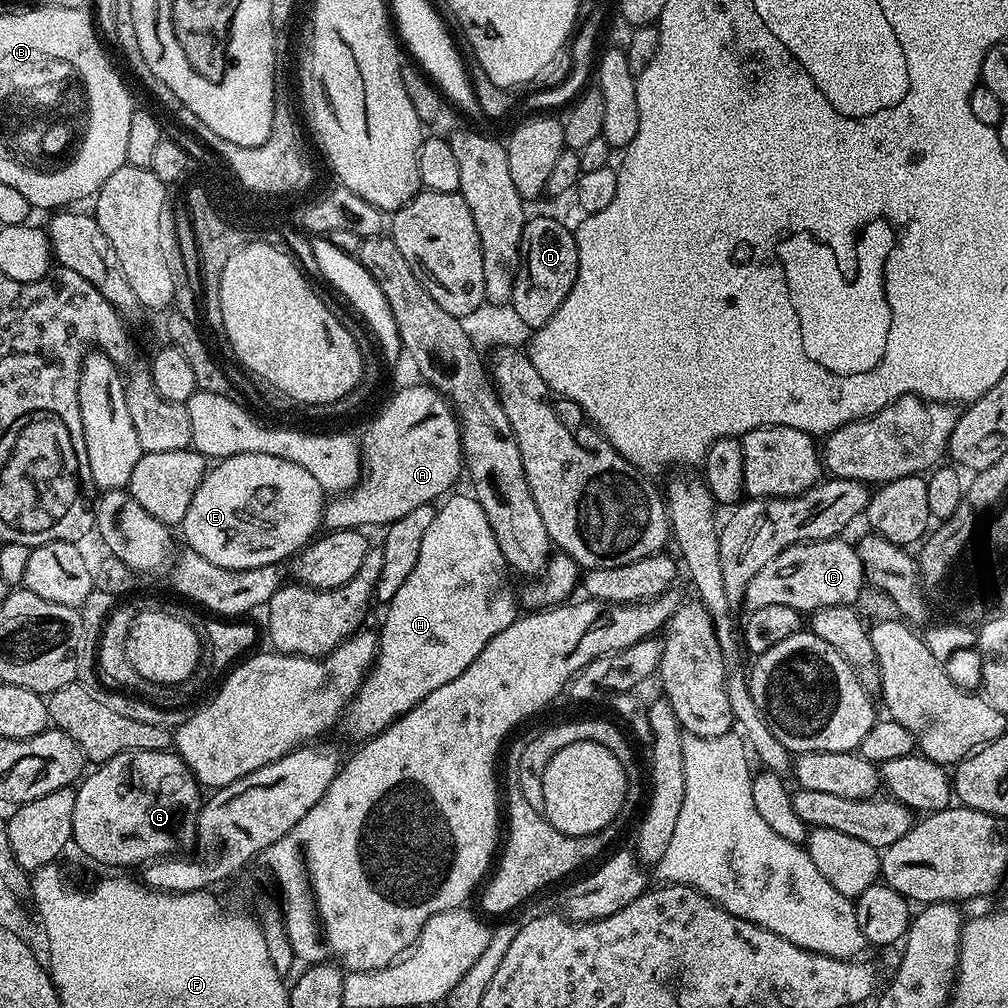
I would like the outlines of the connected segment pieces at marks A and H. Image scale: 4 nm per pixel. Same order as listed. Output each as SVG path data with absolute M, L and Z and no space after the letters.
M427 382L400 388L388 405L372 420L362 435L362 475L349 492L336 494L325 503L322 524L328 532L343 528L368 530L371 524L387 526L414 510L414 506L432 504L453 491L456 479L465 471L464 451L460 445L460 421L448 399Z
M449 495L436 508L434 522L430 522L422 538L422 550L418 550L418 562L414 562L410 578L402 582L398 594L394 594L392 601L383 609L384 625L378 628L376 659L372 661L362 686L344 709L342 717L342 728L344 724L345 730L356 742L378 735L418 702L434 694L438 686L454 682L454 678L458 678L458 674L462 674L462 670L466 670L466 666L482 654L486 642L490 642L494 634L502 634L506 626L518 619L518 592L508 581L510 569L498 546L498 538L494 538L486 510L482 510L475 496L456 495Z

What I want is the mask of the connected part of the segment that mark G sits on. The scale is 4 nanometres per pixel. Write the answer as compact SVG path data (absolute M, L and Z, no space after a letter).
M175 751L123 752L91 770L93 772L89 771L76 788L71 839L71 843L77 844L90 859L109 864L112 870L128 870L124 868L132 868L135 864L147 866L154 860L168 858L193 847L196 817L202 807L202 788Z

